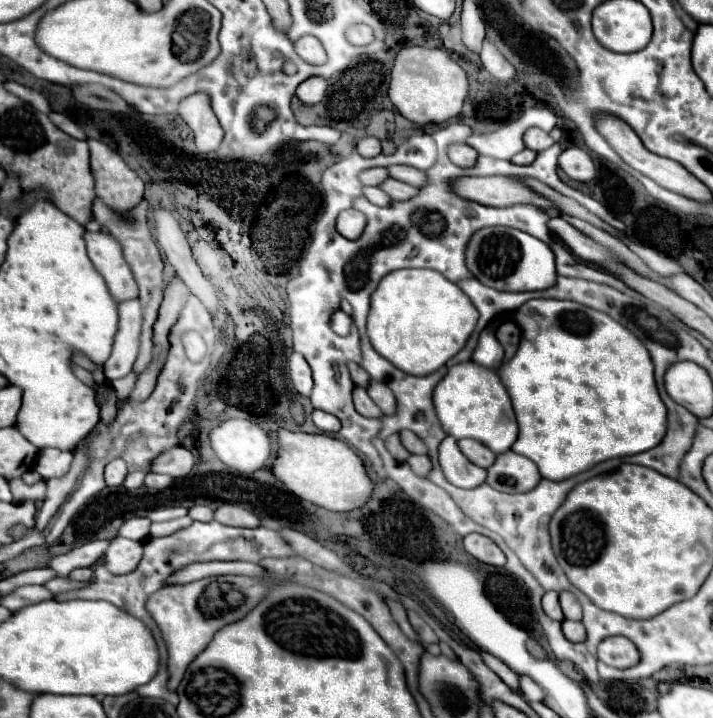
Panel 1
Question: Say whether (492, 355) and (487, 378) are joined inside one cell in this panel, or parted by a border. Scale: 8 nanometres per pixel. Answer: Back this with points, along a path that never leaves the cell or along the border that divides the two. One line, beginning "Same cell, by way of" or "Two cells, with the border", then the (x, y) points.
Two cells, with the border (472, 360), (475, 363), (479, 363), (479, 365), (498, 369), (499, 377), (501, 377), (509, 392), (518, 423), (518, 439), (512, 446), (512, 450)

